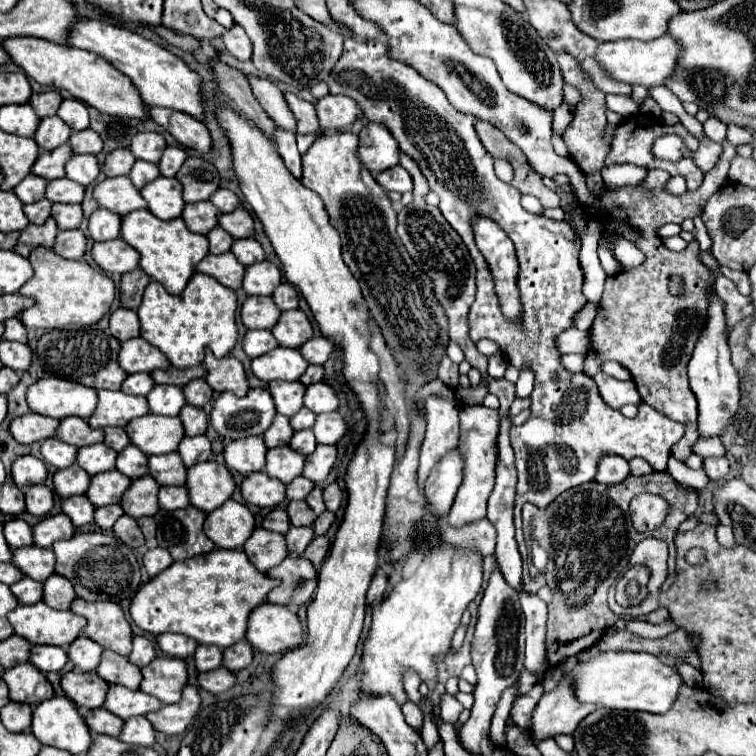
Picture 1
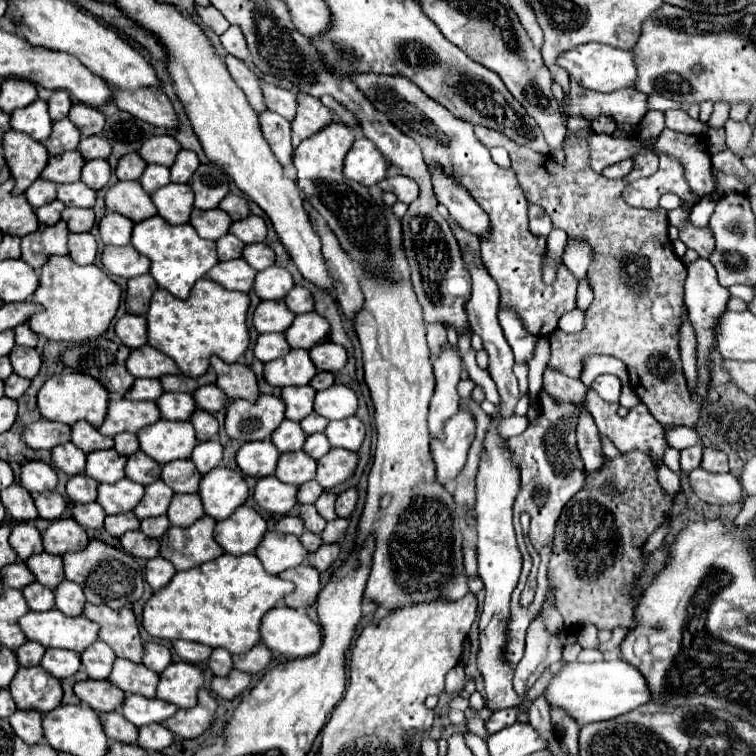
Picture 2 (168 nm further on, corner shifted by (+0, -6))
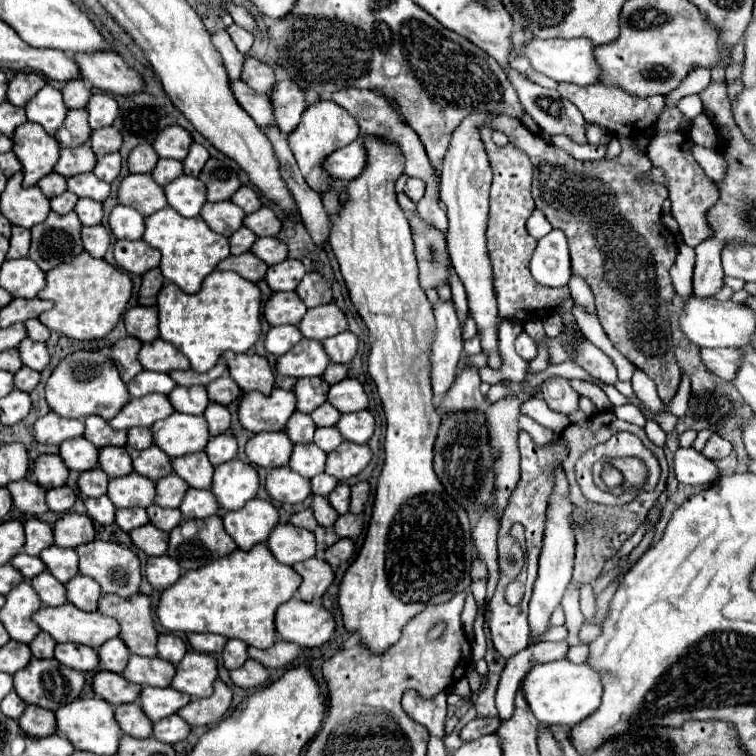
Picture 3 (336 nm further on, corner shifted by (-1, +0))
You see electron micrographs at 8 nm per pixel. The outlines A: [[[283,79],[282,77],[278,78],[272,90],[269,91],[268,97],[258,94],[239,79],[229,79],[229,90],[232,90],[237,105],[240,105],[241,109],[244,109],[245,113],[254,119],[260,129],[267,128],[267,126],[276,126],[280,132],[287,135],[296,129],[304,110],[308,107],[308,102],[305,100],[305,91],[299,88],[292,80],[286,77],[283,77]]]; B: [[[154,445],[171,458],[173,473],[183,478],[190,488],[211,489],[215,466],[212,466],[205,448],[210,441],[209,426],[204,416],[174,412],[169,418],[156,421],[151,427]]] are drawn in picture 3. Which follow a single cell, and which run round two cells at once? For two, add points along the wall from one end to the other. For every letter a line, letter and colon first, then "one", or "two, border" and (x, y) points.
A: two, border (268, 97), (272, 108), (272, 120), (276, 125)
B: two, border (204, 451), (195, 451), (171, 459)

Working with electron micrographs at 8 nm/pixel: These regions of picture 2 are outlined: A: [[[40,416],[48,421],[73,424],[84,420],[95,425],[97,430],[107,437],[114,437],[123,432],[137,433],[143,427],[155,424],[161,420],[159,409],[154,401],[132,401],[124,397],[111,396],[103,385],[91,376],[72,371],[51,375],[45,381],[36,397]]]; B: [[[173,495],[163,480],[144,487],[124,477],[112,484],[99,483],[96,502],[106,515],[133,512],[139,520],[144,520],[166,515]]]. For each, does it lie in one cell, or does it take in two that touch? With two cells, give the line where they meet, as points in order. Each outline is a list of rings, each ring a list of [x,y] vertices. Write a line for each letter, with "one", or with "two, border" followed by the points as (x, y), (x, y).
A: two, border (111, 396), (107, 401), (104, 419), (97, 427)
B: two, border (145, 487), (142, 497), (132, 511)

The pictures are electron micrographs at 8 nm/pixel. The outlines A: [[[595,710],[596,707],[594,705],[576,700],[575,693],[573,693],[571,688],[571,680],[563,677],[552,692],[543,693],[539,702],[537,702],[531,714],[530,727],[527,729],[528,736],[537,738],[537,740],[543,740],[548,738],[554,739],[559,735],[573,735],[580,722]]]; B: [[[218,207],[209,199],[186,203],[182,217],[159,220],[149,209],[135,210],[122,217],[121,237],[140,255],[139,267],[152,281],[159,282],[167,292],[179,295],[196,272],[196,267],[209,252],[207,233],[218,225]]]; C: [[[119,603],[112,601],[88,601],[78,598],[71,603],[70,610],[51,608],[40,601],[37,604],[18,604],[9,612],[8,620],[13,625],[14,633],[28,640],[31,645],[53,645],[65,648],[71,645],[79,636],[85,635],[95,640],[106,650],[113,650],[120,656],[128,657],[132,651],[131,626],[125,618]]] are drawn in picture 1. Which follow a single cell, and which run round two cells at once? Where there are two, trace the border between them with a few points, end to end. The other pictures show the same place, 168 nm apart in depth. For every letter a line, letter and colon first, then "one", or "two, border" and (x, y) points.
A: one
B: two, border (182, 217), (189, 229), (205, 235)
C: two, border (70, 610), (85, 619), (86, 624), (82, 629), (82, 634)

